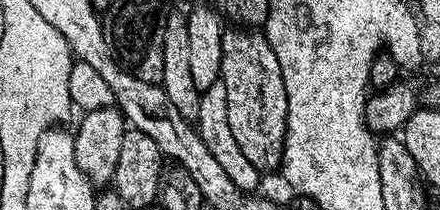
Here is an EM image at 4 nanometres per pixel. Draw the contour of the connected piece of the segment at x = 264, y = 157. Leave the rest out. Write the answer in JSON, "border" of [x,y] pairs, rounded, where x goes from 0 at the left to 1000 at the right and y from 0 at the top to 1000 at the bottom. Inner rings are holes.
{"border":[[[511,133],[505,167],[505,319],[498,381],[514,414],[514,552],[523,562],[523,629],[532,638],[541,700],[550,700],[550,738],[559,738],[559,757],[568,757],[568,776],[577,776],[577,795],[589,805],[593,829],[609,833],[616,805],[634,810],[645,757],[655,495],[641,319],[632,319],[632,262],[623,262],[623,224],[609,200],[607,171],[570,138]]]}

